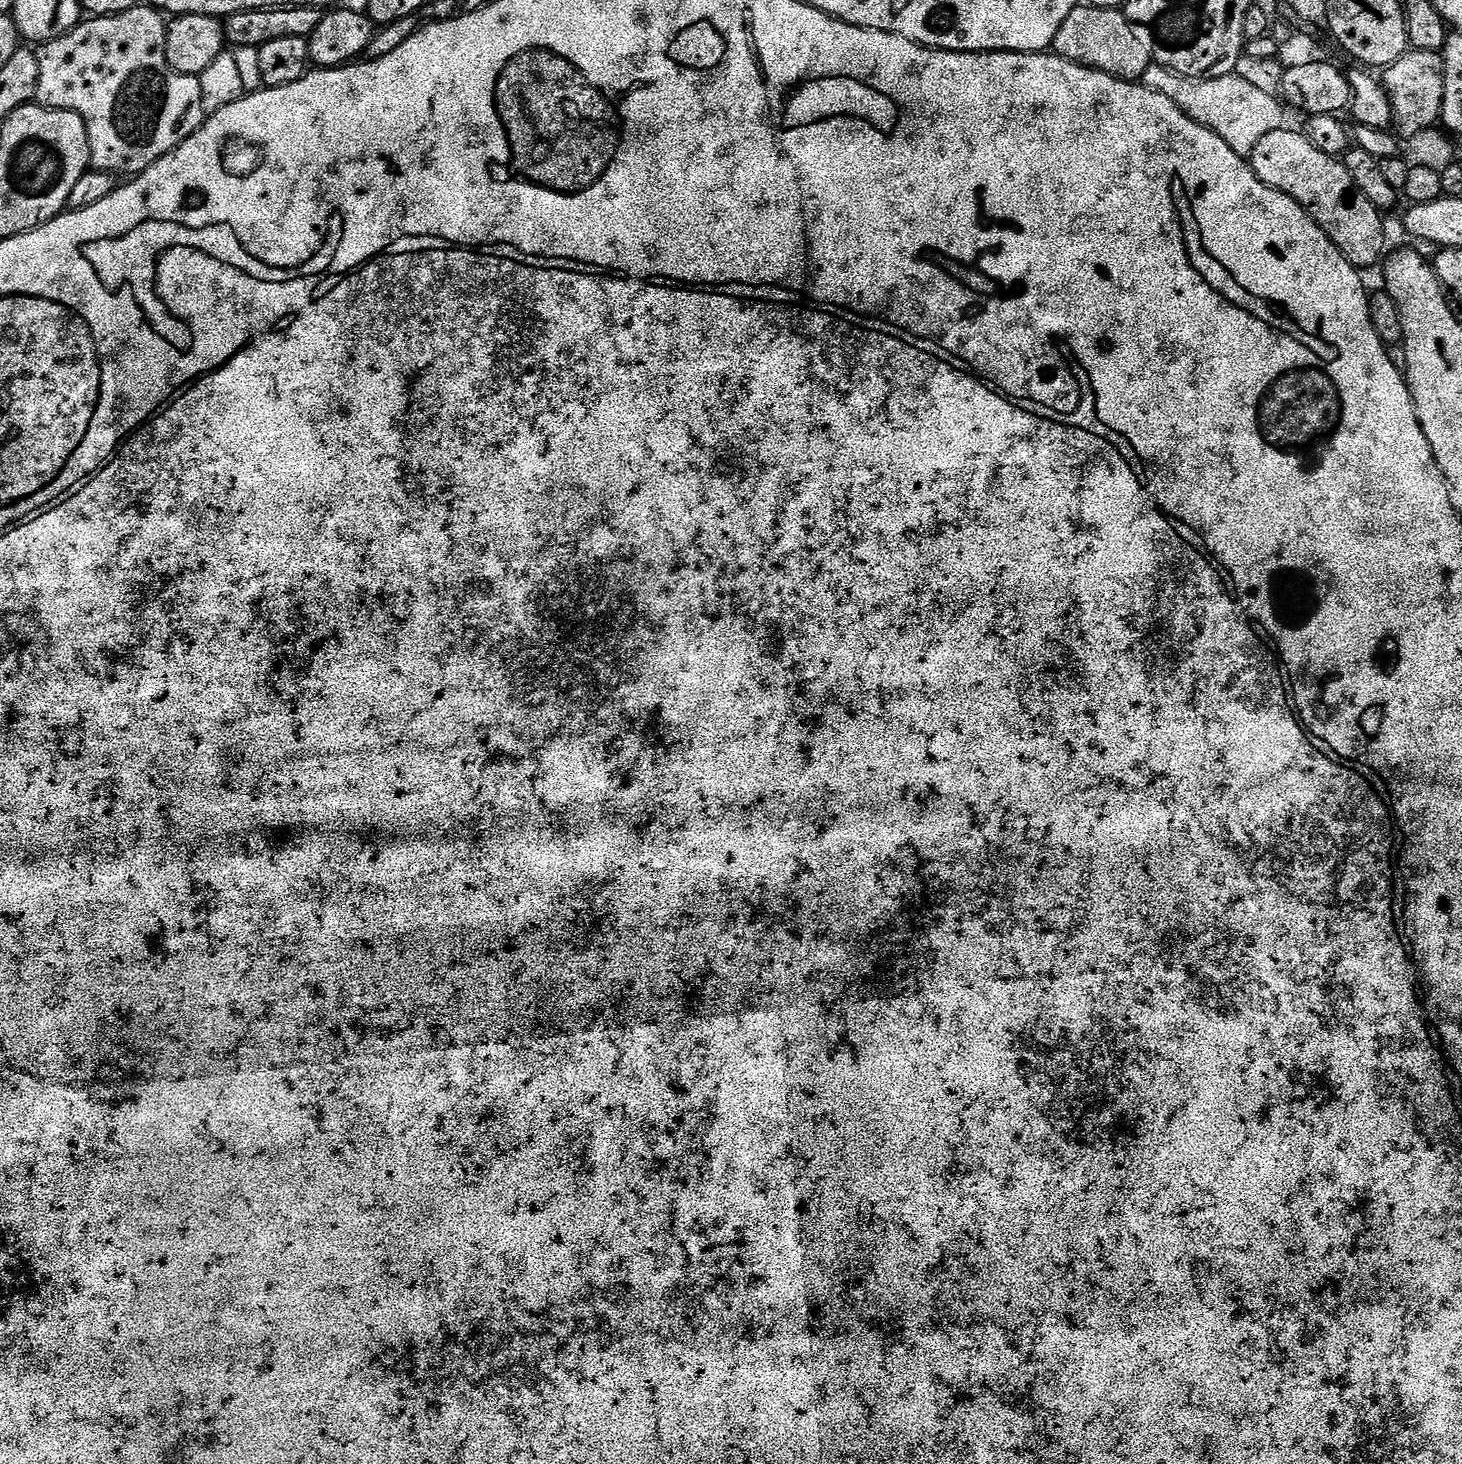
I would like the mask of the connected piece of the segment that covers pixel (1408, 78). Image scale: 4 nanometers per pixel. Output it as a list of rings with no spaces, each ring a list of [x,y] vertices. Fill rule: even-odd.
[[[1426,50],[1405,52],[1402,58],[1398,58],[1398,62],[1383,69],[1382,83],[1392,100],[1394,128],[1401,137],[1407,138],[1420,131],[1435,129],[1441,123],[1446,78],[1444,57],[1440,52]]]

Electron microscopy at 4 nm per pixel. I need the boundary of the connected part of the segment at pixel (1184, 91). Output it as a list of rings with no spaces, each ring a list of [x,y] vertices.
[[[1153,62],[1146,70],[1142,83],[1144,87],[1170,98],[1170,102],[1174,102],[1174,106],[1181,108],[1190,119],[1206,126],[1206,130],[1218,134],[1218,138],[1222,138],[1222,142],[1226,142],[1226,146],[1230,146],[1234,154],[1245,158],[1251,157],[1254,146],[1258,146],[1258,142],[1262,142],[1266,134],[1283,128],[1286,124],[1286,108],[1277,97],[1265,94],[1253,83],[1235,74],[1199,80],[1186,78]]]

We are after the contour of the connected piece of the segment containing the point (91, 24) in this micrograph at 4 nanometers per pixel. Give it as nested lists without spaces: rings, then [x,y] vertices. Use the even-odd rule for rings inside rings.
[[[137,6],[126,10],[117,16],[98,16],[85,19],[76,25],[76,29],[68,32],[62,38],[45,40],[39,45],[36,57],[38,58],[38,90],[36,100],[46,108],[61,108],[67,112],[78,114],[86,122],[88,127],[88,141],[92,151],[91,167],[97,172],[110,172],[120,178],[135,178],[146,171],[154,162],[158,162],[166,154],[170,154],[186,138],[190,138],[203,126],[206,113],[203,106],[202,86],[199,76],[187,76],[170,66],[167,58],[167,38],[169,21],[165,13],[151,6]]]

